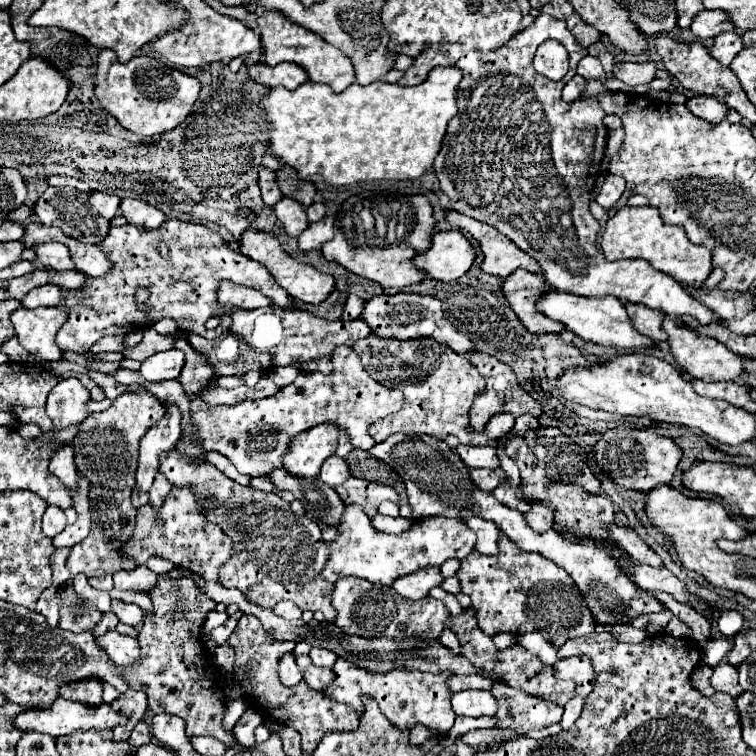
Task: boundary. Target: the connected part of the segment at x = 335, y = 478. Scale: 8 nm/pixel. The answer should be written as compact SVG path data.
M330 456L324 460L322 464L322 472L320 472L320 480L326 482L328 486L338 486L342 482L346 482L346 478L350 478L350 470L344 458L340 456Z

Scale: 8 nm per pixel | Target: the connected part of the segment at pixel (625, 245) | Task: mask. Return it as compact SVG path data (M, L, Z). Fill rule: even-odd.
M622 206L616 216L608 218L606 230L602 234L602 252L606 260L624 260L624 258L644 258L656 270L670 274L684 288L700 288L708 278L712 264L710 252L704 246L696 246L686 238L686 232L680 226L666 226L660 220L660 214L654 206Z

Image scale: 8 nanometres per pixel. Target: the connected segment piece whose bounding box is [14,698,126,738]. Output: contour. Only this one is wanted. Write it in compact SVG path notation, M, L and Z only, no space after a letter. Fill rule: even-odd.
M58 698L52 708L46 710L26 710L14 718L14 726L20 732L42 732L54 738L72 734L76 730L104 730L114 728L116 724L124 724L126 718L118 716L108 704L98 708L88 708L80 702L70 702Z

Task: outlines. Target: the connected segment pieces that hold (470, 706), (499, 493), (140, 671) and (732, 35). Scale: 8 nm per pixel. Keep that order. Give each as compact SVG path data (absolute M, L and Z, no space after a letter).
M468 690L452 694L452 710L458 716L496 716L498 702L486 690Z
M508 480L504 486L498 486L492 494L496 496L498 502L510 506L510 508L518 508L520 512L530 512L530 504L528 502L522 502L514 496L514 486L516 486L518 480Z
M168 572L158 574L158 586L154 586L148 596L154 602L154 610L144 614L142 628L136 636L140 658L134 666L116 666L116 672L132 690L146 692L152 714L168 712L180 716L186 722L188 738L214 736L228 748L236 746L234 734L222 726L226 698L230 694L230 686L224 686L226 672L214 666L202 640L202 626L216 602L210 600L192 578L172 578Z
M722 32L718 38L714 38L712 44L712 56L722 62L722 66L730 66L734 56L744 48L738 32Z

